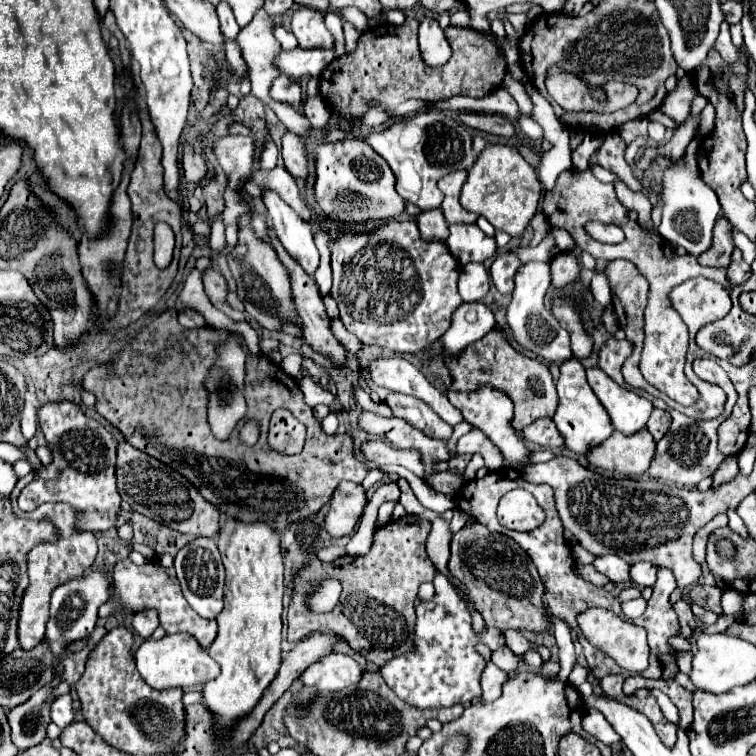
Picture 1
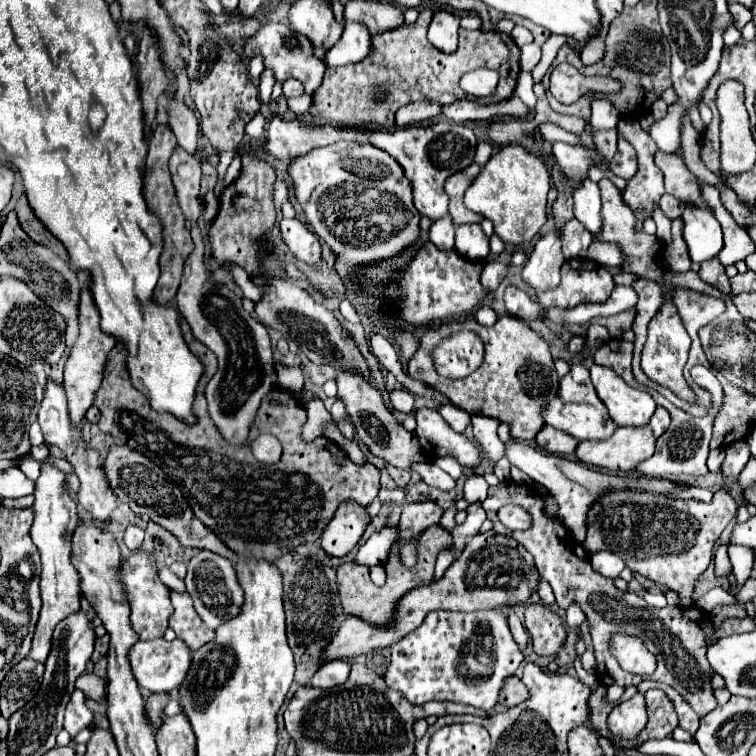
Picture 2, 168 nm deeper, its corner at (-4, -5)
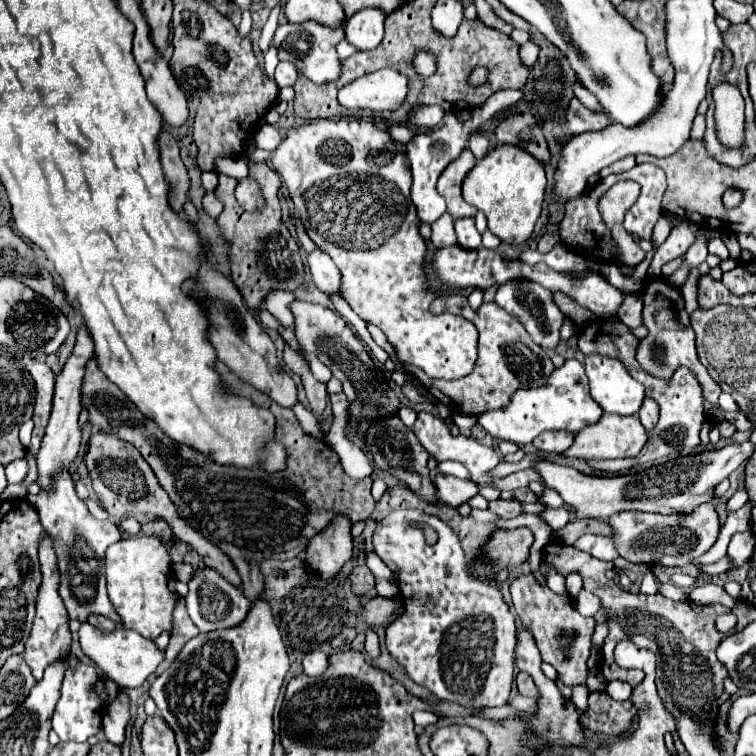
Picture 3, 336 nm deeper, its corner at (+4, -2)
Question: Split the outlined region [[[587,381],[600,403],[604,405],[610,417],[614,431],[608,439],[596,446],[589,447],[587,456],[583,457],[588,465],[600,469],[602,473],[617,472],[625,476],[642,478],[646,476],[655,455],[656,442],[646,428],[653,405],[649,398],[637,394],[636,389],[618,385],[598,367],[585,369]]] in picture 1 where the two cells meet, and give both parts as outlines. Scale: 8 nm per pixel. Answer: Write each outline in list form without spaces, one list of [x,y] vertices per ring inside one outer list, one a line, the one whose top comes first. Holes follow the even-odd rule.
[[[598,367],[585,369],[585,372],[588,384],[600,403],[604,405],[614,430],[618,430],[620,433],[624,433],[624,435],[632,435],[646,428],[647,421],[653,410],[653,405],[649,398],[637,394],[636,389],[631,389],[626,385],[618,385],[618,383],[606,375],[605,371],[601,371]]]
[[[648,428],[632,435],[624,435],[614,430],[608,439],[589,447],[587,456],[583,459],[602,473],[617,472],[642,478],[650,468],[655,450],[656,442]]]

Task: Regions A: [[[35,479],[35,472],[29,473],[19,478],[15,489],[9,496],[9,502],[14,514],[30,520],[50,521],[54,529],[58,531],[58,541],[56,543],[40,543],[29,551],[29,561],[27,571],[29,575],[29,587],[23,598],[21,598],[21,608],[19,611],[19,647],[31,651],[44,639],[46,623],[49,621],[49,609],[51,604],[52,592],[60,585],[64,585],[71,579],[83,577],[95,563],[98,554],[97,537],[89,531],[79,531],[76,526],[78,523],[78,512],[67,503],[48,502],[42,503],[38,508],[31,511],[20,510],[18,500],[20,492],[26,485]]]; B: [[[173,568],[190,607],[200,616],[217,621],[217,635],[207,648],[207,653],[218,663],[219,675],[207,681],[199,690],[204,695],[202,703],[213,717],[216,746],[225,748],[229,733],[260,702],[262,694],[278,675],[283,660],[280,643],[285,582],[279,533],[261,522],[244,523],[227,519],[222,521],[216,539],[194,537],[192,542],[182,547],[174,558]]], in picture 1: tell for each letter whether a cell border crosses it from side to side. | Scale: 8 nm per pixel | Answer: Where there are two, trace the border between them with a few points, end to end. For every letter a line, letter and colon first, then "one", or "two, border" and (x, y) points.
A: one
B: two, border (216, 539), (216, 546), (224, 568), (224, 586), (223, 608), (215, 618)

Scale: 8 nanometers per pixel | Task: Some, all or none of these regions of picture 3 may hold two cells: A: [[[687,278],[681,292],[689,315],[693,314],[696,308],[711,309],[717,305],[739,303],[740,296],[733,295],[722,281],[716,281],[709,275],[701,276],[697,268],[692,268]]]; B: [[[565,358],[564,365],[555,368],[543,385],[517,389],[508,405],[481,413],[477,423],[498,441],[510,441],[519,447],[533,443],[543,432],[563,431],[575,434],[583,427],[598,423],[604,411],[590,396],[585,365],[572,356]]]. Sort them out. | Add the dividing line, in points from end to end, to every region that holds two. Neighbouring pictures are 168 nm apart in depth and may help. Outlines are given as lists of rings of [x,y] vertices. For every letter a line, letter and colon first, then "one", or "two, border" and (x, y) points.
A: two, border (700, 275), (697, 285), (697, 303), (699, 307)
B: one

